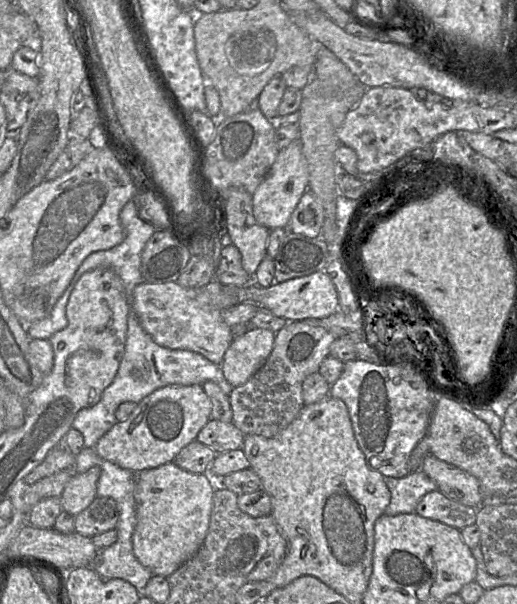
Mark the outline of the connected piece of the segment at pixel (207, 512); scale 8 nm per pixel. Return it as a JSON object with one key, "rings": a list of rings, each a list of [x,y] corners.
{"rings":[[[175,462],[136,473],[136,523],[132,534],[132,548],[138,561],[153,575],[168,577],[197,553],[209,528],[215,488],[216,479],[208,472],[191,473],[177,466]]]}

